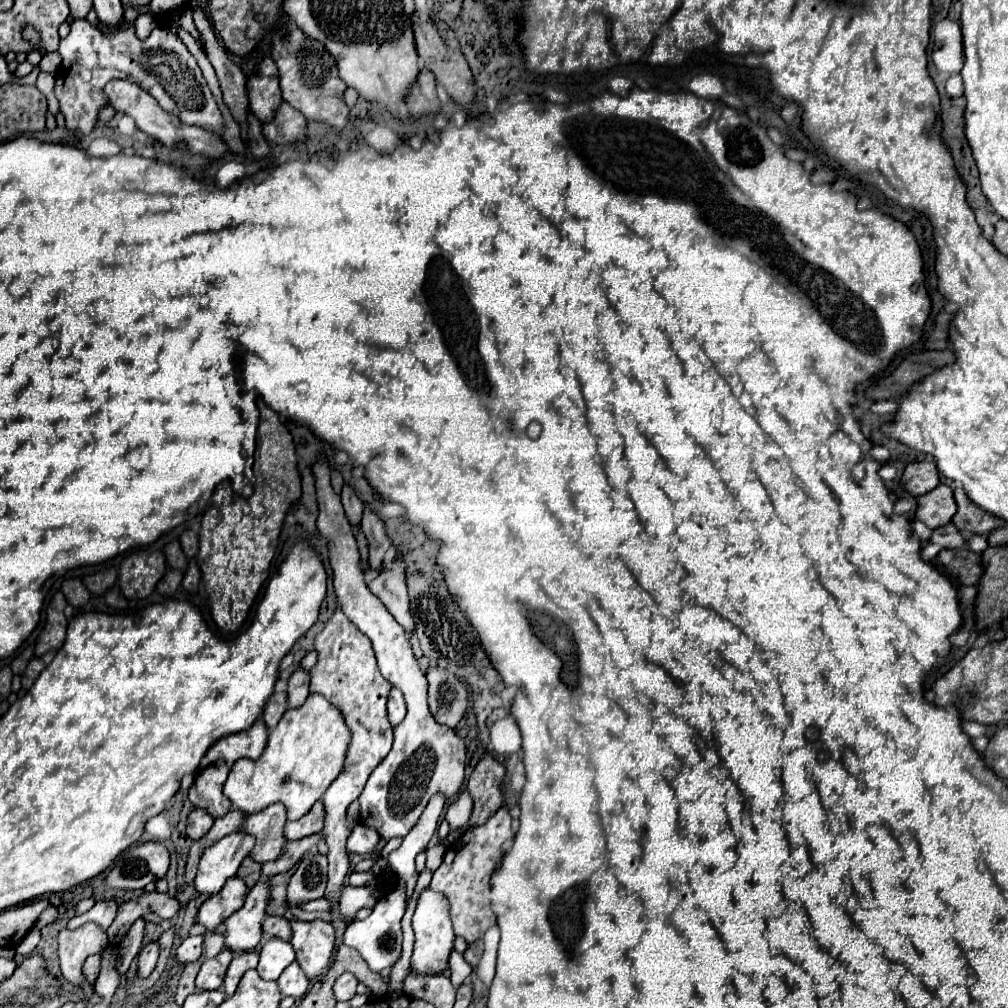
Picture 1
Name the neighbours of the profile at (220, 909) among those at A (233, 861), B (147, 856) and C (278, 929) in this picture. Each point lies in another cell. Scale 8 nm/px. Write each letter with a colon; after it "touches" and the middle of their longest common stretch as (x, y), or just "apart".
A: touches (223, 885)
B: apart
C: apart

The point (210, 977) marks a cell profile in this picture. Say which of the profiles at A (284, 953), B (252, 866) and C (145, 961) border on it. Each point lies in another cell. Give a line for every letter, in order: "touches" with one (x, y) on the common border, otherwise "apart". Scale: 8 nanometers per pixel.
A: apart
B: apart
C: apart

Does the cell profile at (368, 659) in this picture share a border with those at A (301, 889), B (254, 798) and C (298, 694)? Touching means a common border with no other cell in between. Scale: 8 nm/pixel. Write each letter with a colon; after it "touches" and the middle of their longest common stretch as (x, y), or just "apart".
A: touches (326, 875)
B: touches (347, 727)
C: touches (309, 682)

